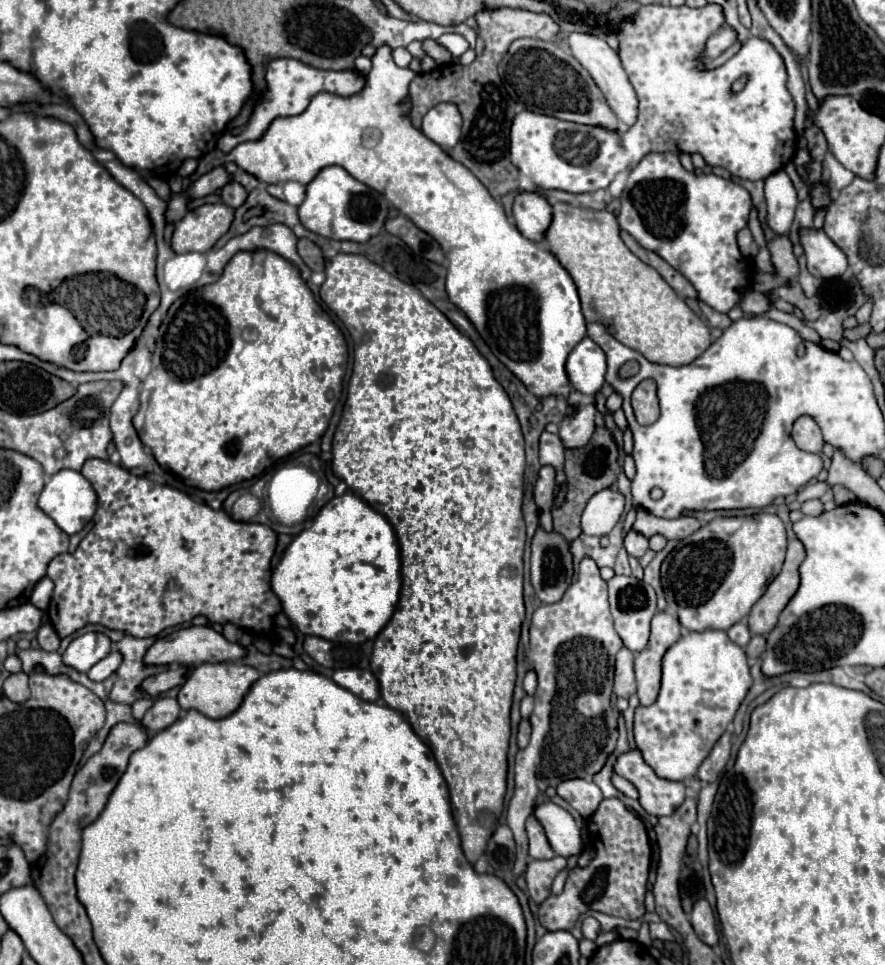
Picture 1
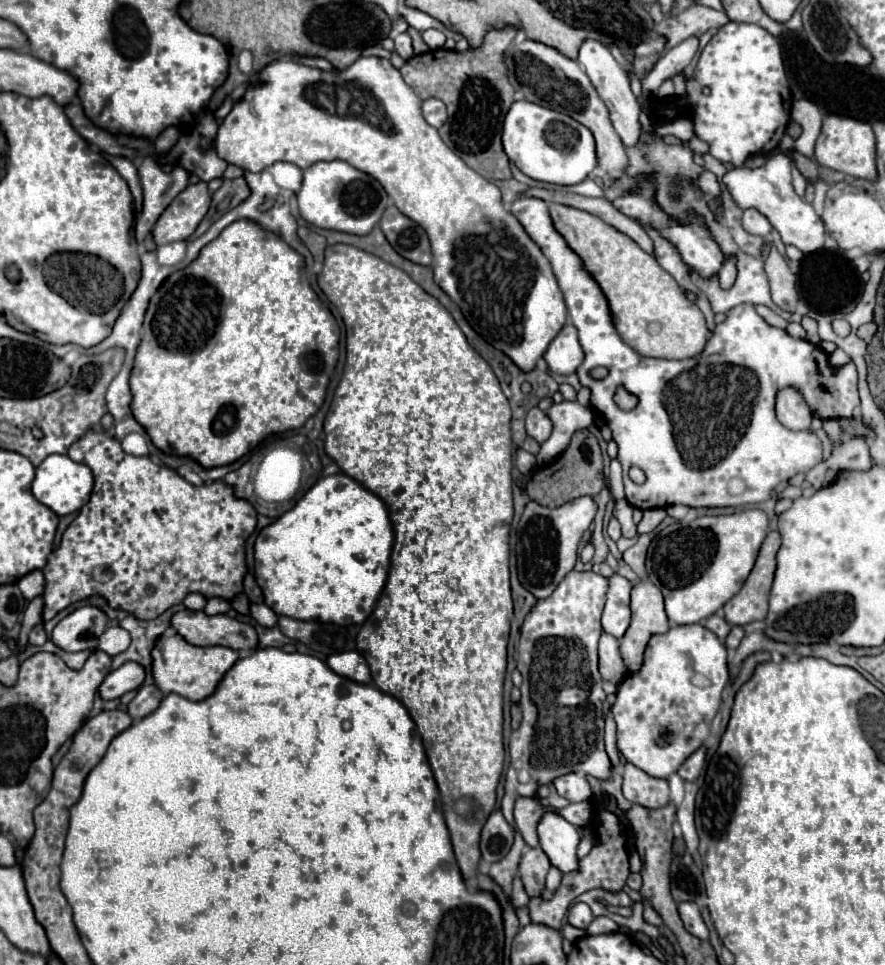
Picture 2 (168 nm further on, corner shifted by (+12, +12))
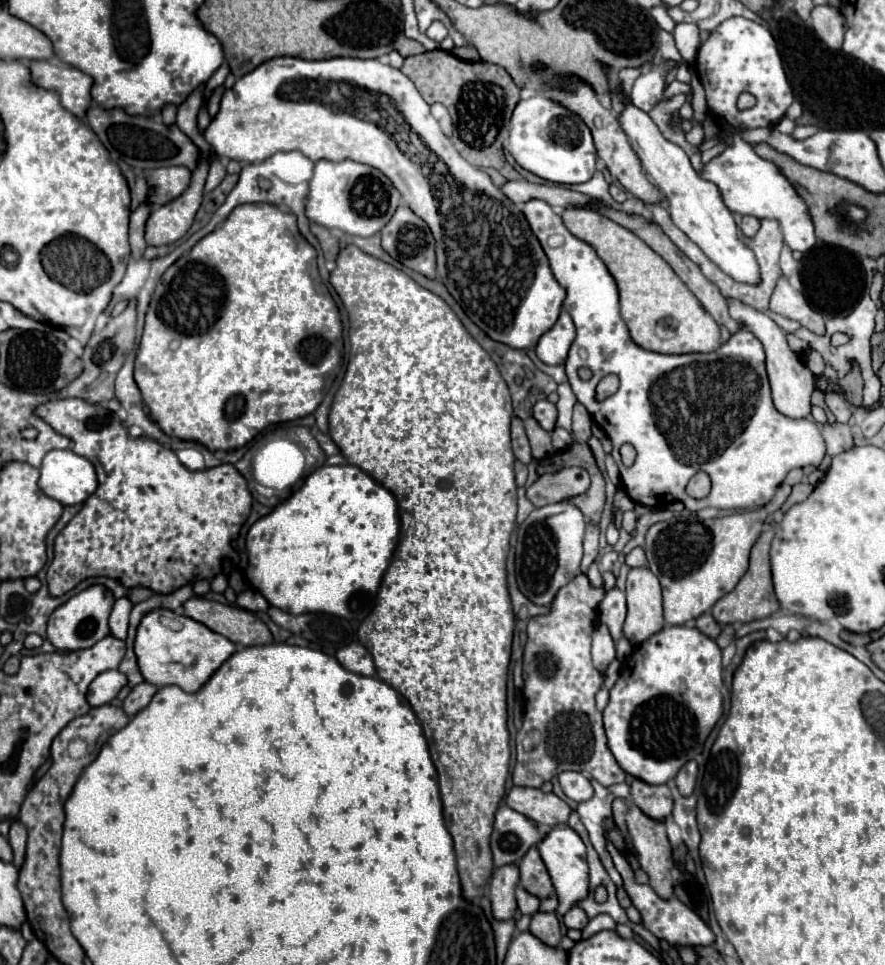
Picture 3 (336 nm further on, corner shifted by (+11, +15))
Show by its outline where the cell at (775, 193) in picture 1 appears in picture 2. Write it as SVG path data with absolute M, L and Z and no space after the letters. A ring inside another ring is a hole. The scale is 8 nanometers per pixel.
M752 208L744 210L744 214L742 214L742 226L744 226L746 232L762 236L762 238L772 232L772 224L768 224L768 218L760 216L760 212L756 212Z

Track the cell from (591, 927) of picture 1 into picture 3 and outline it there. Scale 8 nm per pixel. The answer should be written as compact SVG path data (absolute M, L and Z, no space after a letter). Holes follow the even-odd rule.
M571 907L569 911L567 911L567 915L563 917L563 921L565 921L565 925L569 927L569 929L583 929L585 925L587 925L587 921L589 921L589 917L587 917L587 913L581 909L581 907Z

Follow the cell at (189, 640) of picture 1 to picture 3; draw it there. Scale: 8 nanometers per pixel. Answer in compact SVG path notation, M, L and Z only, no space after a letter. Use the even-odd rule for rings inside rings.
M193 597L183 603L183 615L203 623L207 629L243 647L267 645L273 641L267 625L253 613L239 607L229 607L203 597Z

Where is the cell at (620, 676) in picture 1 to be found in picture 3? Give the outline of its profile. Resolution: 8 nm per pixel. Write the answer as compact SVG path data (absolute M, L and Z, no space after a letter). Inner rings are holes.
M597 625L597 629L593 631L593 649L591 649L591 655L593 655L593 665L605 673L607 667L611 665L611 661L615 659L615 643L613 643L613 637L607 629L607 625Z

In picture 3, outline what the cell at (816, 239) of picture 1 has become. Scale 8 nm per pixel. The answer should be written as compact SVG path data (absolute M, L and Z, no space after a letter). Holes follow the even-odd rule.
M733 135L733 145L705 163L701 177L713 181L719 187L725 205L733 213L779 221L783 239L793 251L805 253L815 247L815 225L809 217L809 207L805 205L805 201L801 201L801 197L797 197L797 189L789 185L789 179L781 173L781 169L777 169L777 165L773 165L771 161L759 157L753 149L753 143L741 139L741 135Z

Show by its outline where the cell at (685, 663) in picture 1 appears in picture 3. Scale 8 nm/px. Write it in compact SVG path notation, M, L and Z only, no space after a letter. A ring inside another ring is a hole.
M665 625L659 633L637 645L633 653L623 661L621 675L611 689L609 703L603 711L603 723L609 739L609 749L617 763L633 777L643 779L651 785L667 783L677 771L691 759L695 759L709 733L723 715L723 665L721 649L715 639L705 637L693 625Z

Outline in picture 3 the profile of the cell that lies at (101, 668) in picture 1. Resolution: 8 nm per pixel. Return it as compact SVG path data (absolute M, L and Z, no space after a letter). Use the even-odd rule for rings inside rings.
M127 597L117 599L109 617L109 629L111 629L111 637L117 637L121 641L125 641L127 637L127 625L129 625L129 611L131 611L131 603Z

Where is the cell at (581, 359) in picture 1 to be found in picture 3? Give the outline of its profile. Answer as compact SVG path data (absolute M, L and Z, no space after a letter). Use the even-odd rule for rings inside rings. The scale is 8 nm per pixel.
M563 309L557 323L539 339L535 351L537 357L547 365L563 365L569 353L569 345L575 337L575 325L569 313Z

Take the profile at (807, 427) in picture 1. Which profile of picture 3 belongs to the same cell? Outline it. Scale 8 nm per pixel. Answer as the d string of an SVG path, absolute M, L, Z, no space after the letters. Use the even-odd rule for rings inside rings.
M729 301L729 315L735 321L741 321L749 331L755 333L755 337L763 343L765 353L767 353L767 373L769 373L769 383L773 391L773 403L779 413L791 419L805 419L811 415L811 393L815 391L815 375L809 371L809 367L789 349L785 331L767 315L739 303L739 301Z

